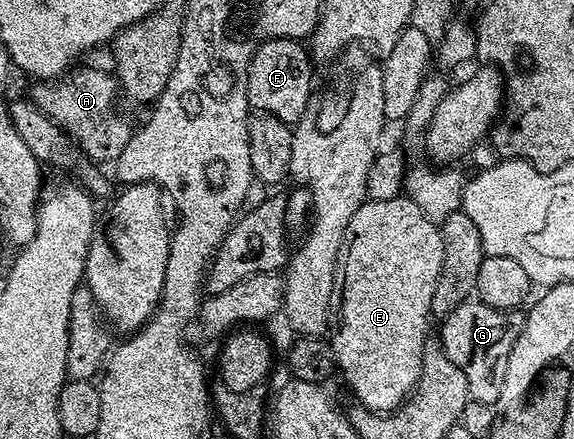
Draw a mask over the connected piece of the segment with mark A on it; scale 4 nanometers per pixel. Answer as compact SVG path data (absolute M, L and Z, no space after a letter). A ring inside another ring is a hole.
M89 67L81 68L73 70L74 77L66 75L61 79L46 79L35 84L38 86L34 89L32 100L46 116L65 128L91 161L117 162L132 136L132 128L130 129L129 123L118 114L118 109L114 106L114 100L119 100L120 97L120 86L114 73L92 71Z

